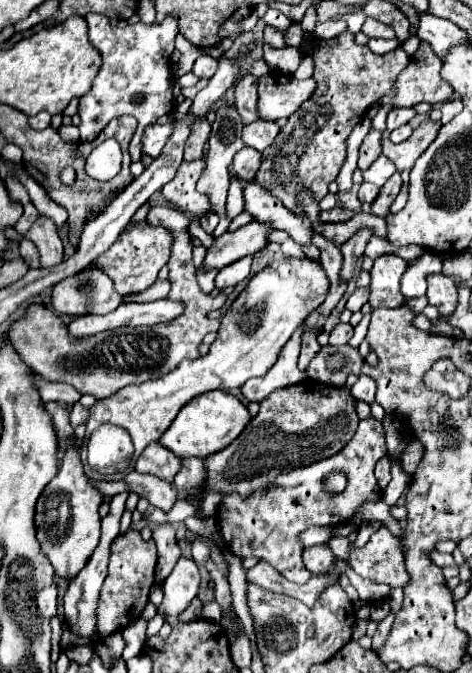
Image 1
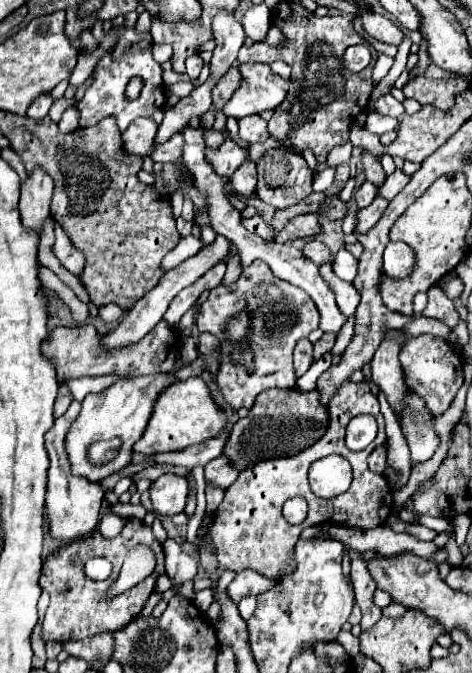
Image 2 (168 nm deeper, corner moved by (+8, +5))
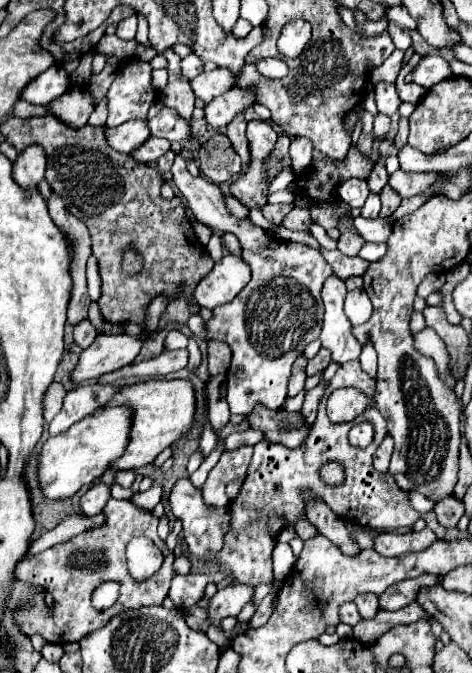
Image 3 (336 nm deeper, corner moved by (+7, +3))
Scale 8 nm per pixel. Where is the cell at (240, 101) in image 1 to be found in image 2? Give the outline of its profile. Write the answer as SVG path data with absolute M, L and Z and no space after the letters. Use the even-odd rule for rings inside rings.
M230 68L224 76L220 76L212 88L212 108L220 110L226 104L226 98L230 98L230 94L234 94L234 90L238 88L240 82L240 72L236 68Z

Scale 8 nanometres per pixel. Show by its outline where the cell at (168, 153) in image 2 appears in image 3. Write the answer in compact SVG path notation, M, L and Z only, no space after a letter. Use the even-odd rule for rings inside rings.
M149 138L149 140L147 140L141 148L137 148L131 156L133 156L135 160L139 160L139 162L149 164L149 162L155 162L157 158L161 158L169 148L171 148L171 142L167 142L167 140L163 140L163 138Z

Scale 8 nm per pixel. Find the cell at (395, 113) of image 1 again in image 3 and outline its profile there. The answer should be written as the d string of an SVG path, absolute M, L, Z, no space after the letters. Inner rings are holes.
M377 84L375 86L375 102L377 102L379 112L387 114L387 116L393 116L401 106L401 98L397 96L393 84Z

